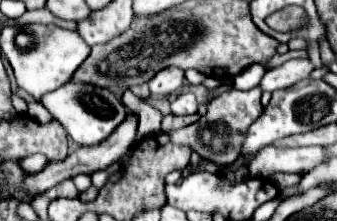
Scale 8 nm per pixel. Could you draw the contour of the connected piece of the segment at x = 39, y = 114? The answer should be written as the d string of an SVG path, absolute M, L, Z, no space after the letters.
M32 103L32 105L28 107L28 115L30 115L34 121L38 121L38 123L50 123L50 121L52 121L52 115L50 115L40 103Z

